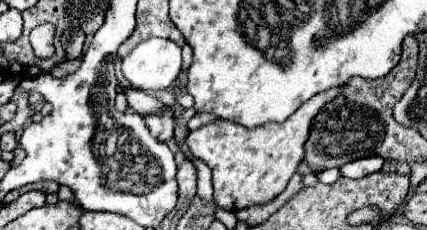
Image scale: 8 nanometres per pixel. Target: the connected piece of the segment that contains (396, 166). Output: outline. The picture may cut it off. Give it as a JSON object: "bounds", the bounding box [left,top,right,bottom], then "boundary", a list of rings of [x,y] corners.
{"bounds":[381,161,409,175],"boundary":[[[387,161],[387,163],[383,165],[383,169],[381,169],[381,171],[385,171],[385,173],[409,175],[409,163],[405,163],[405,161]]]}

